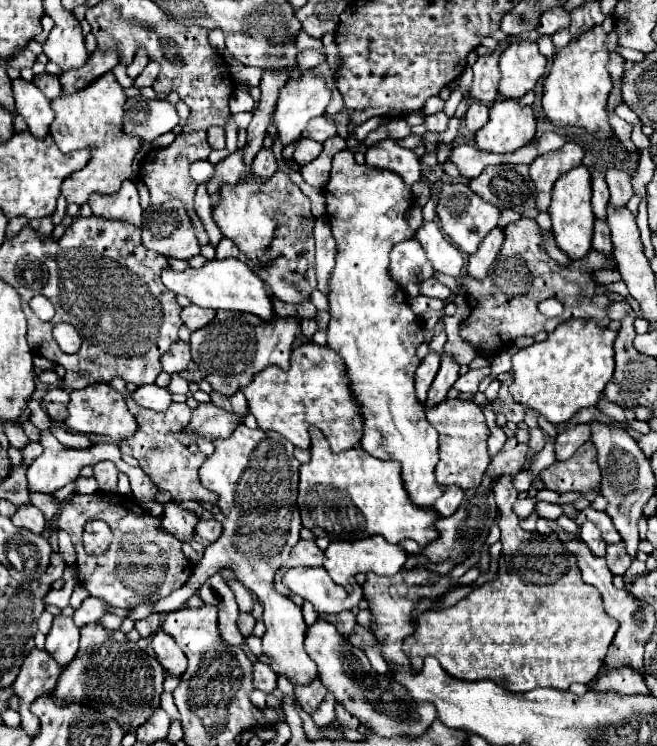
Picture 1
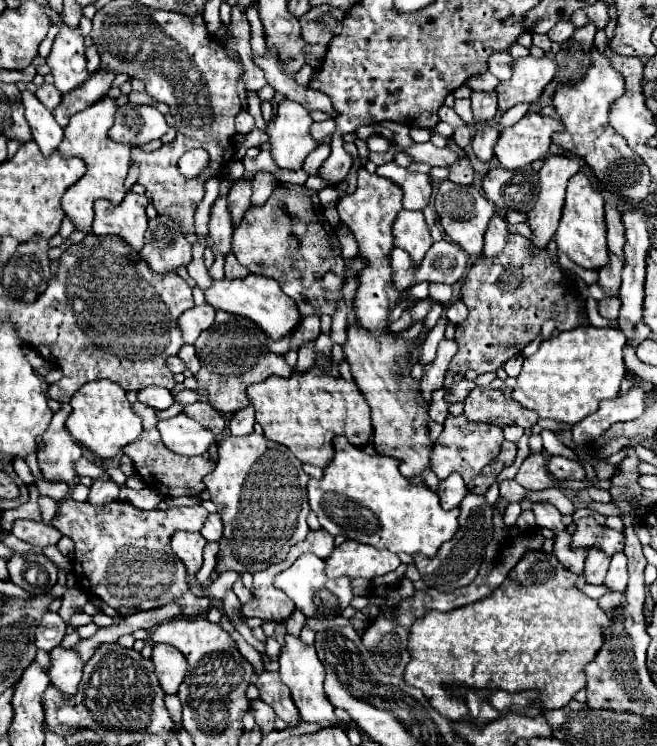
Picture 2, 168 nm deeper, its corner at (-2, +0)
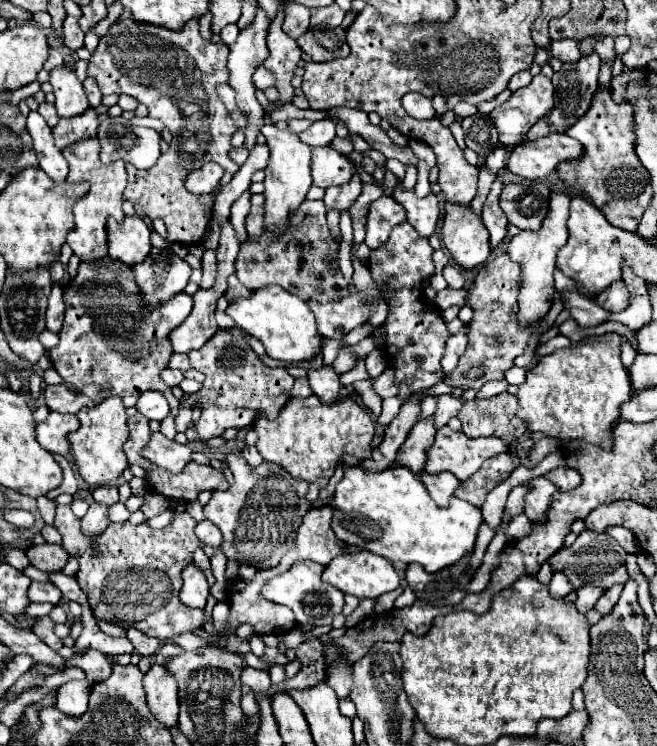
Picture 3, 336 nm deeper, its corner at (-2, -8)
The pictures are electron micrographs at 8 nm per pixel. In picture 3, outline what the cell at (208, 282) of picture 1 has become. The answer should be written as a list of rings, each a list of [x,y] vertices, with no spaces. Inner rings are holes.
[[[267,285],[251,293],[247,299],[235,299],[229,303],[225,311],[241,329],[249,335],[257,337],[271,359],[279,361],[303,361],[311,359],[315,351],[321,351],[321,335],[315,327],[315,317],[307,303],[303,303],[297,295],[291,295],[279,285]]]

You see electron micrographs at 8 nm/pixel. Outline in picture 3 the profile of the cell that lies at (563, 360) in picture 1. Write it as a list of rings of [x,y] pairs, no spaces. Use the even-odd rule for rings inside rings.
[[[605,333],[591,343],[577,343],[545,355],[527,371],[517,399],[519,419],[527,421],[531,431],[541,431],[559,441],[583,439],[587,443],[611,447],[611,425],[619,419],[619,405],[631,397],[631,381],[619,359],[621,337]]]

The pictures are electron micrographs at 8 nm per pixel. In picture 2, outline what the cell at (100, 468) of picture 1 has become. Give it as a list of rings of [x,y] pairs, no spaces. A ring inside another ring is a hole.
[[[93,481],[91,491],[89,491],[89,501],[95,503],[97,507],[103,507],[107,503],[117,501],[119,497],[119,485],[113,481]]]

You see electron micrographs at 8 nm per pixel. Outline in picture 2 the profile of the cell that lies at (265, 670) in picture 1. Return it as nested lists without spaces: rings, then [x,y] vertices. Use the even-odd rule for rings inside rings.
[[[265,671],[257,677],[255,685],[259,689],[259,697],[275,709],[277,717],[281,717],[291,727],[299,725],[301,715],[299,715],[299,711],[291,699],[291,693],[287,691],[287,685],[281,681],[279,673]]]

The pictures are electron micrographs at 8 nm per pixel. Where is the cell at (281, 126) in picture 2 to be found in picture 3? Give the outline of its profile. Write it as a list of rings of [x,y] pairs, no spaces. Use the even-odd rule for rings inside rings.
[[[269,125],[261,131],[267,137],[269,147],[269,165],[265,167],[265,229],[271,229],[275,233],[281,233],[287,225],[287,215],[291,209],[295,209],[307,195],[311,187],[311,147],[307,147],[299,135],[291,133],[289,129],[281,131],[281,137],[269,137]]]

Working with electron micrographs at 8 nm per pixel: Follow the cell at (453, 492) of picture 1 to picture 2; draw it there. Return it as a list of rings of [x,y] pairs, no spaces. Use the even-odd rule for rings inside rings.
[[[451,475],[449,479],[439,481],[439,497],[441,497],[443,509],[457,507],[465,495],[467,495],[467,487],[465,487],[461,475]]]

